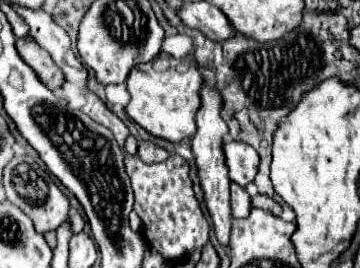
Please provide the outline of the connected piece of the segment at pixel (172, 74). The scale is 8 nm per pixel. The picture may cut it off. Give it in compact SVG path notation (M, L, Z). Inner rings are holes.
M160 53L154 61L136 65L128 79L128 93L132 95L126 113L150 135L166 139L170 143L180 143L184 137L196 133L196 111L200 109L200 87L202 75L198 63L192 57L174 59L166 53Z

